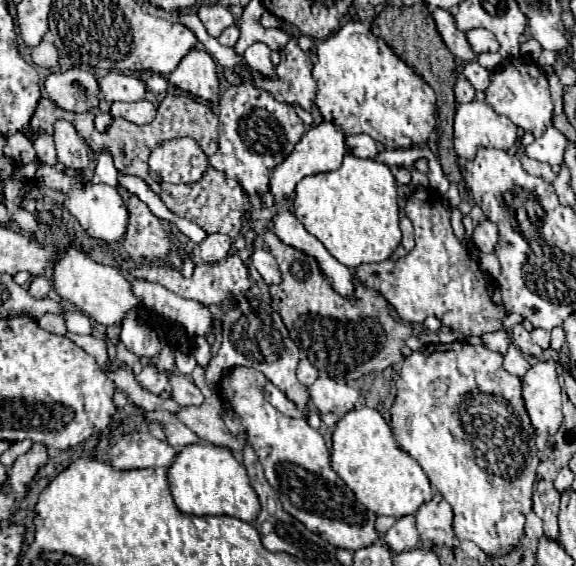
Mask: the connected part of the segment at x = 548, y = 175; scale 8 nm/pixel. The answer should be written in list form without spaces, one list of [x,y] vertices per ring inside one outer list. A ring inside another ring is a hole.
[[[519,152],[517,154],[519,156],[519,160],[521,160],[521,164],[523,164],[523,168],[529,172],[529,174],[533,174],[533,176],[541,176],[545,182],[553,182],[555,180],[555,172],[551,170],[551,166],[549,164],[543,164],[543,162],[537,162],[537,160],[531,160],[531,158],[527,158],[525,156],[525,152]]]

